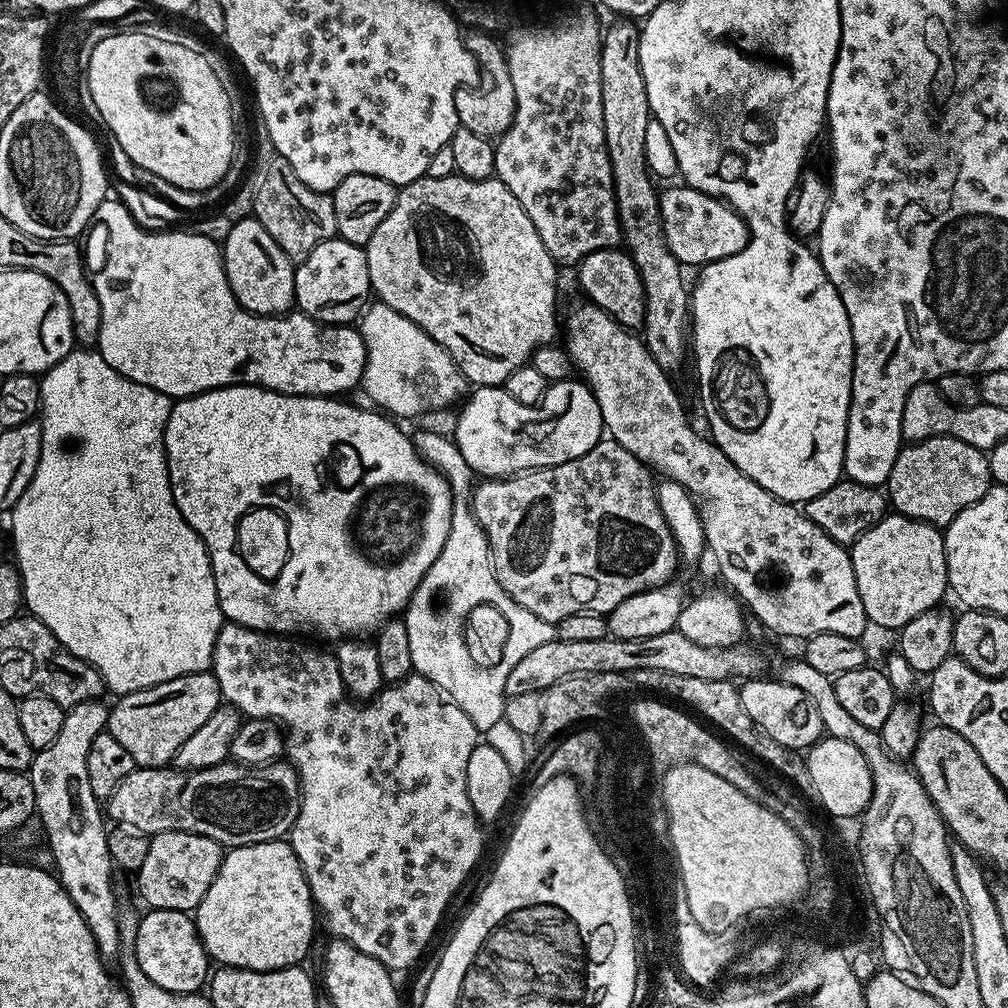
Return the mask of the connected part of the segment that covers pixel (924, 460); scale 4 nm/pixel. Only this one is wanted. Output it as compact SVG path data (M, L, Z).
M931 436L925 440L905 443L901 447L894 462L894 470L890 470L886 499L899 515L921 520L943 530L950 522L954 522L954 518L958 518L958 514L962 514L962 510L966 510L966 506L974 506L974 502L978 502L978 498L985 496L993 486L988 458L981 449L953 436Z

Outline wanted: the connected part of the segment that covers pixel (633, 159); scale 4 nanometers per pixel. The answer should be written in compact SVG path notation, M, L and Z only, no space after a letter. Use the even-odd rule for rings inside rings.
M617 19L617 24L607 25L600 45L600 85L602 86L602 122L606 130L606 150L612 167L612 181L616 191L616 209L620 219L620 235L623 247L631 256L638 274L642 278L642 290L646 298L646 314L642 339L648 353L662 366L662 370L675 374L684 364L686 356L686 331L690 326L690 288L684 285L685 269L676 261L666 246L664 227L660 221L660 198L655 188L654 177L646 162L646 126L653 123L650 102L646 94L646 82L642 78L640 65L640 28L631 19Z

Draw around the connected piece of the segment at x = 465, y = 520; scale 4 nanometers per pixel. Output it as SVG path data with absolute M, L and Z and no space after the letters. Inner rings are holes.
M423 428L413 431L412 442L425 461L439 469L448 479L452 490L452 516L450 534L446 538L446 546L442 546L442 554L434 558L434 566L426 570L422 582L412 595L402 619L406 630L410 634L410 658L412 667L421 676L434 682L444 691L448 699L453 700L474 722L477 733L482 734L494 726L494 722L504 719L504 705L506 701L506 682L510 670L535 650L542 646L542 642L557 639L558 628L555 624L548 624L542 618L530 614L502 586L492 568L492 553L488 551L488 536L484 528L477 521L473 512L473 494L475 492L476 474L462 457L455 441L451 437L426 431Z

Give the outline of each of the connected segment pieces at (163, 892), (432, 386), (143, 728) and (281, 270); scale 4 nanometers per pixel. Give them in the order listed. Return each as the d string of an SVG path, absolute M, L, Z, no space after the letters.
M158 832L150 839L146 862L138 873L140 896L149 909L165 908L191 913L202 902L220 869L222 845L193 832Z
M373 301L363 312L358 322L358 331L366 346L366 366L363 370L361 387L367 396L381 411L402 418L420 418L423 414L436 409L451 407L454 401L463 399L468 392L469 383L465 376L457 370L456 363L449 352L440 343L430 338L418 325L410 322L402 314L398 314L390 306L380 301Z
M211 671L179 676L137 692L125 692L108 713L107 732L134 758L137 768L162 768L175 761L178 746L222 706L220 683Z
M254 218L235 221L230 234L226 234L222 242L222 255L232 297L240 307L255 316L282 316L293 311L296 302L294 261L285 254L282 246L278 246L278 242L274 242L274 238L270 238L270 234L266 234L262 222Z

